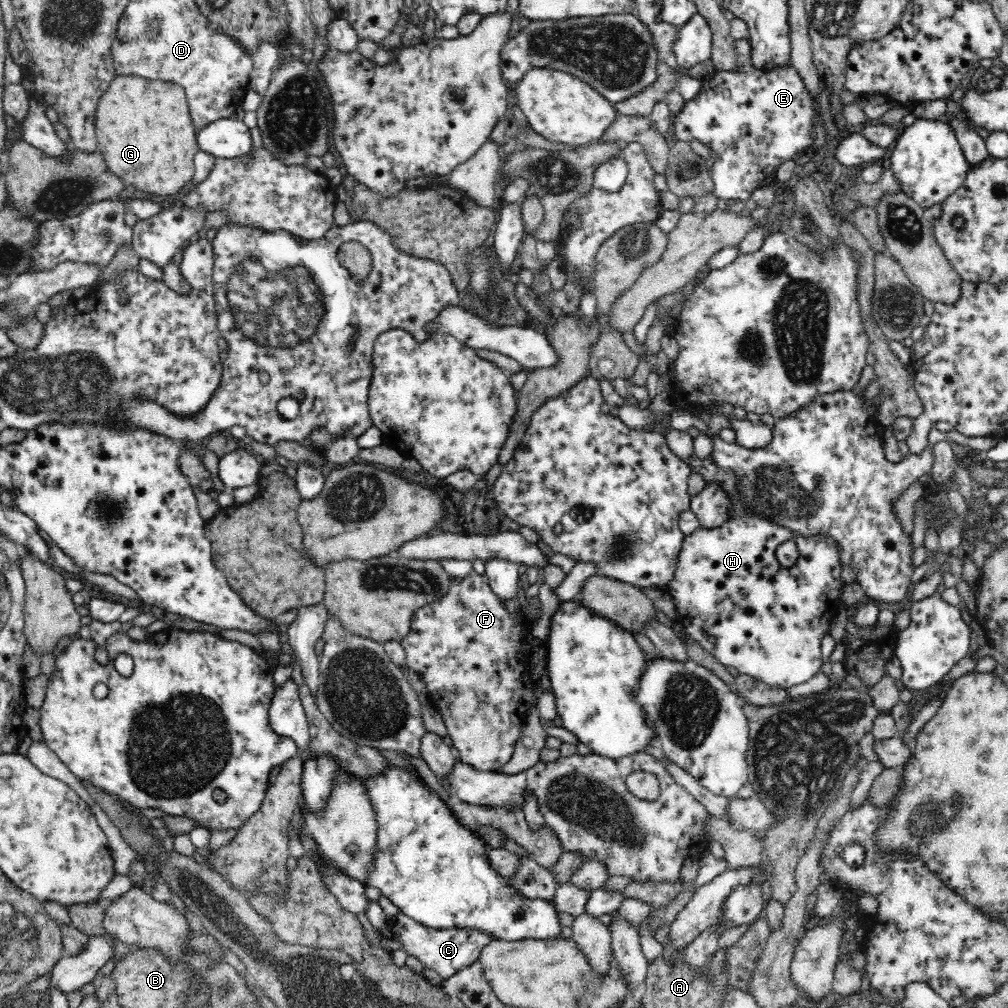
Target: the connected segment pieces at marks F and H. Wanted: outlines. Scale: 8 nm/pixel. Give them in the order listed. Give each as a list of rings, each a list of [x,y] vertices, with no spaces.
[[[474,571],[464,577],[450,577],[449,587],[446,589],[446,594],[442,598],[429,602],[414,611],[408,634],[401,640],[401,645],[405,650],[405,662],[407,665],[419,674],[422,682],[426,683],[426,690],[430,692],[430,704],[443,716],[446,729],[452,741],[454,741],[454,751],[458,754],[459,760],[464,761],[478,770],[483,772],[497,771],[500,766],[504,766],[508,760],[512,759],[516,749],[516,744],[521,736],[521,729],[525,720],[526,714],[533,709],[539,711],[541,719],[553,721],[557,717],[556,695],[552,687],[544,689],[540,679],[534,680],[534,670],[532,669],[532,660],[530,659],[531,639],[530,630],[524,627],[526,624],[525,616],[518,613],[512,614],[506,608],[504,599],[498,597],[490,586],[488,577],[480,575]]]
[[[695,454],[690,458],[691,470],[710,481],[720,481],[726,493],[732,497],[735,516],[724,522],[722,528],[699,528],[692,534],[684,535],[674,578],[665,589],[672,597],[676,620],[686,634],[692,636],[708,652],[712,653],[724,666],[737,668],[740,674],[758,678],[775,687],[789,689],[796,684],[808,682],[823,666],[821,638],[829,632],[833,613],[841,607],[838,599],[841,593],[839,561],[835,542],[825,536],[796,538],[798,560],[794,566],[784,568],[776,560],[776,549],[791,539],[787,528],[750,515],[735,494],[735,480],[731,472],[723,472],[709,459],[700,461]]]

